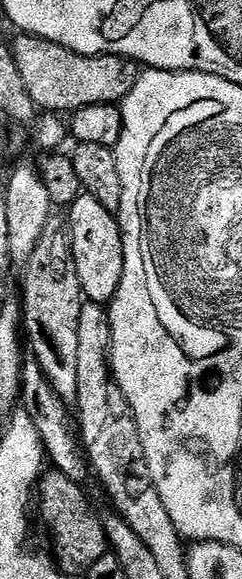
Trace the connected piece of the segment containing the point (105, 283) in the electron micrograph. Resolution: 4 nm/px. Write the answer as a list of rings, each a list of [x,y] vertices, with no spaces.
[[[80,195],[69,206],[69,213],[71,250],[77,263],[77,275],[84,298],[96,305],[106,306],[117,295],[117,287],[121,287],[121,275],[125,267],[123,233],[119,229],[118,216],[110,213],[97,198],[86,195]]]

